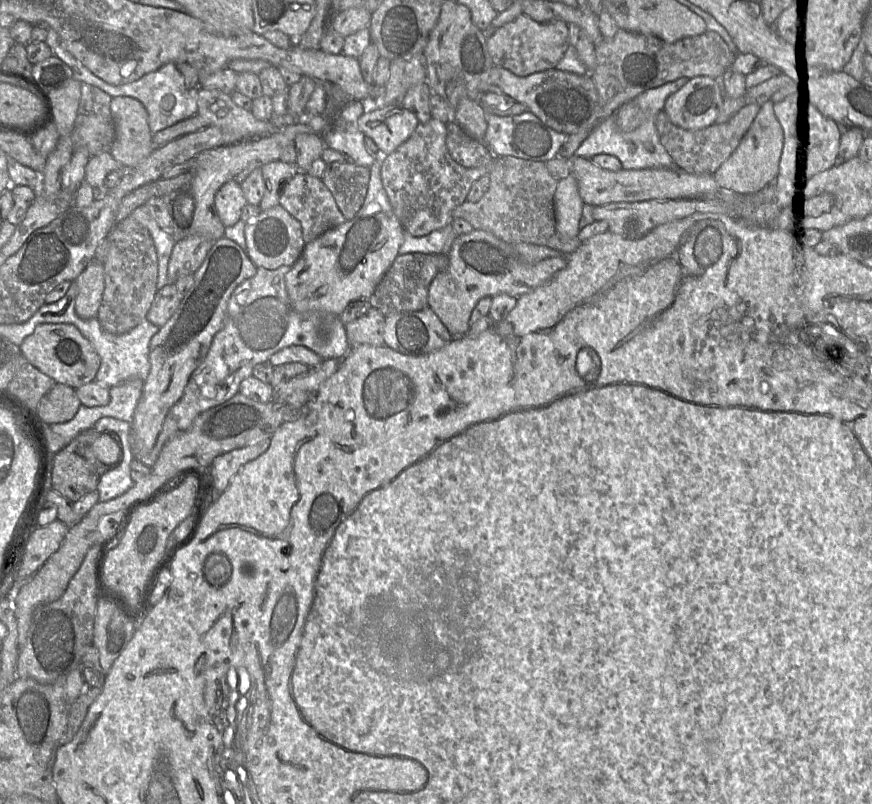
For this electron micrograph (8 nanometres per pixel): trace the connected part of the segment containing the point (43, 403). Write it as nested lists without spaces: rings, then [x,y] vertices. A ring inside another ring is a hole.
[[[55,383],[40,399],[36,414],[47,424],[64,423],[76,415],[80,405],[81,402],[73,387]]]

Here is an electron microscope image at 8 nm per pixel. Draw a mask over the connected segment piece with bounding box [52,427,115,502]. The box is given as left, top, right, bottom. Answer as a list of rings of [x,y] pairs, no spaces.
[[[93,427],[86,429],[54,454],[52,489],[72,502],[76,502],[86,494],[96,491],[101,475],[115,466],[100,462],[93,453],[92,444],[101,434],[101,432],[96,431]]]

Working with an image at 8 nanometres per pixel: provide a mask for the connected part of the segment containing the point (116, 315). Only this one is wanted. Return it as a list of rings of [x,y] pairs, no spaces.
[[[128,216],[108,235],[110,247],[104,261],[105,287],[97,313],[101,328],[120,335],[135,328],[147,315],[157,292],[158,256],[149,230]]]

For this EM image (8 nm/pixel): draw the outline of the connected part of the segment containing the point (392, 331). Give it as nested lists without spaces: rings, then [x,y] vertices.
[[[430,307],[384,317],[385,345],[402,354],[429,354],[452,341],[452,335]]]

